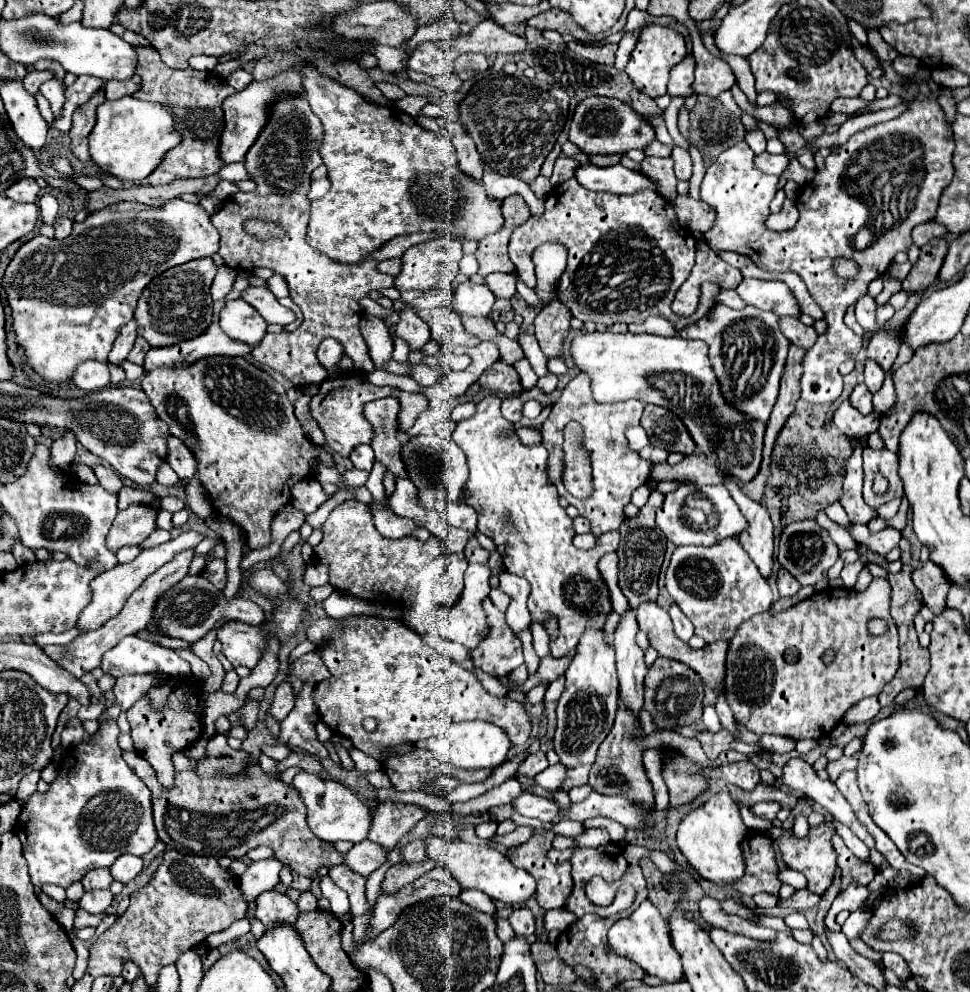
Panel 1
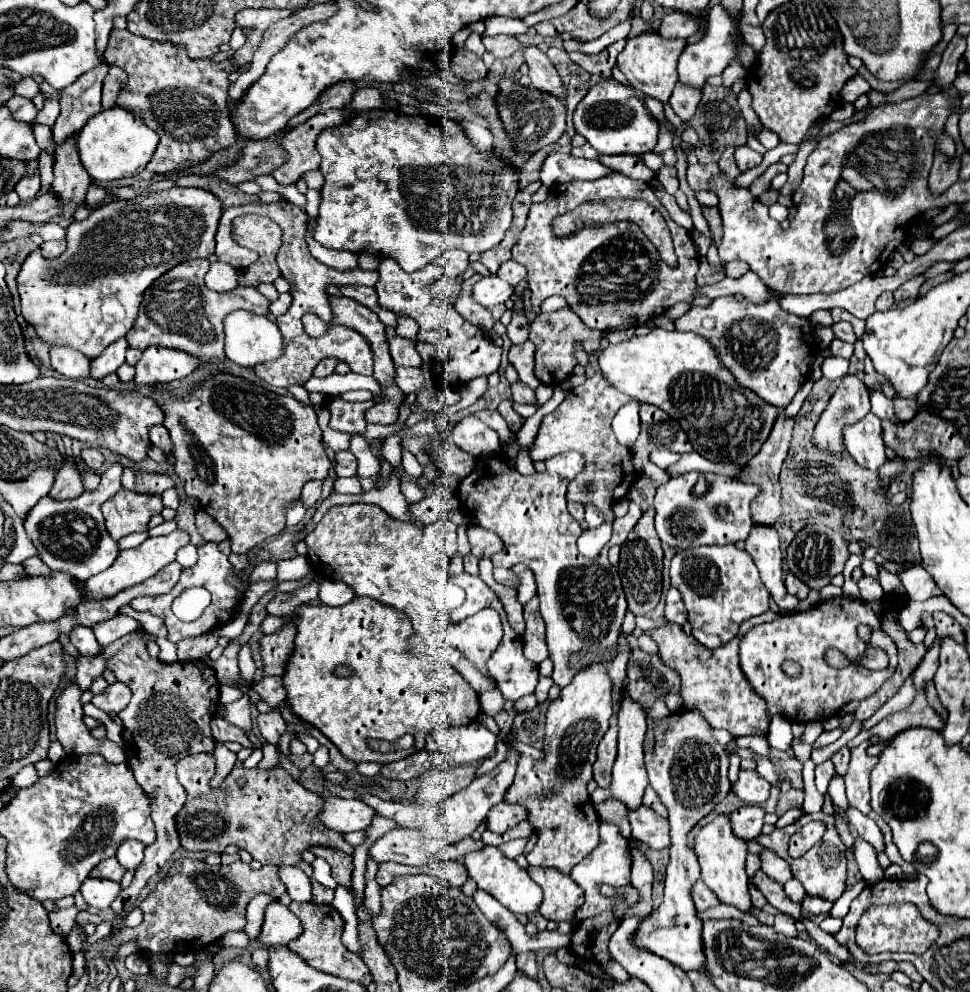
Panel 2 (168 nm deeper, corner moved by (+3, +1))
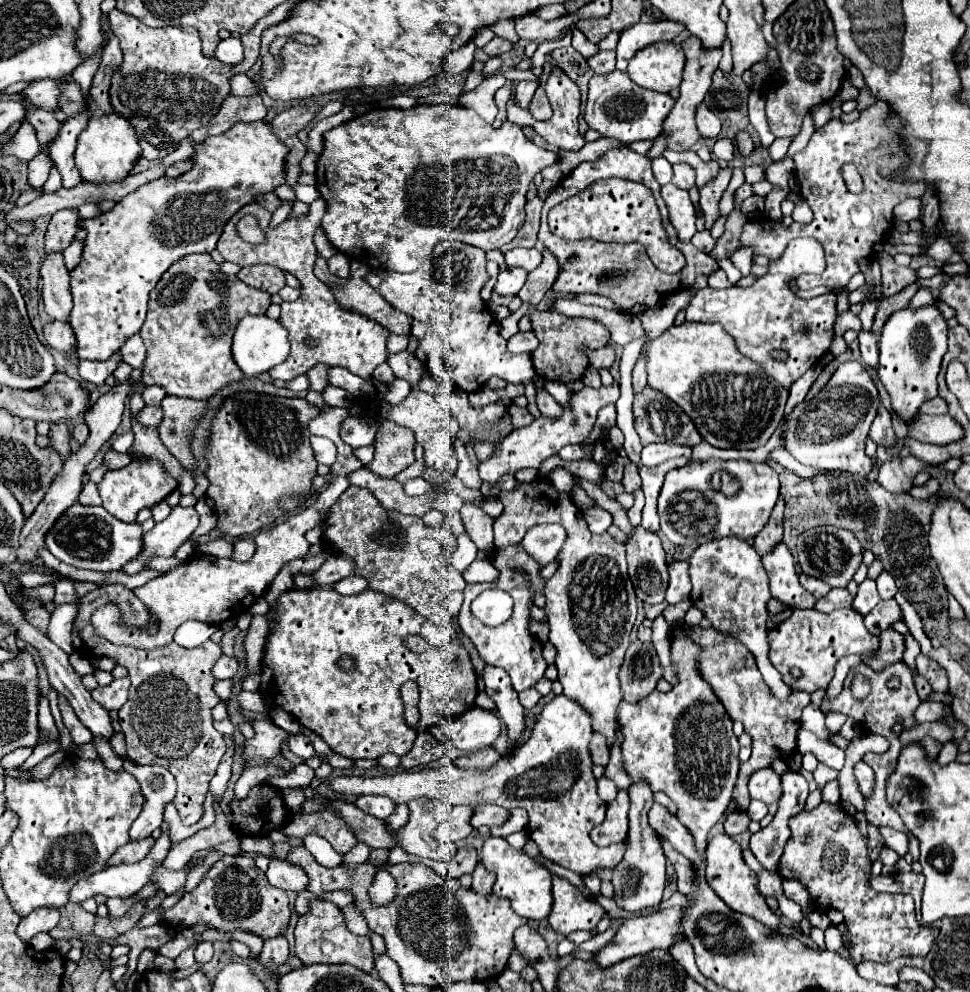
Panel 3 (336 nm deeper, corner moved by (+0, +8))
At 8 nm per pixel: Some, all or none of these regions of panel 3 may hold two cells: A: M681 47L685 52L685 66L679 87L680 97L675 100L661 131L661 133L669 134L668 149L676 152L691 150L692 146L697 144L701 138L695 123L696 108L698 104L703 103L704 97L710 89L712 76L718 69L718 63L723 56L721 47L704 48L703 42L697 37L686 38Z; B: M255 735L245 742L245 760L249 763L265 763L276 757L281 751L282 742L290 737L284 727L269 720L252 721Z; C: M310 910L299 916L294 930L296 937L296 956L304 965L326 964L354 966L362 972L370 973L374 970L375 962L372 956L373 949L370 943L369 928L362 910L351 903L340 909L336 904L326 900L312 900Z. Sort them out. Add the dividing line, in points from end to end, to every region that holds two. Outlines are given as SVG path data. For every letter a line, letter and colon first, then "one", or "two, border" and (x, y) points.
A: one
B: one
C: two, border (341, 909), (344, 923), (353, 932), (368, 937)

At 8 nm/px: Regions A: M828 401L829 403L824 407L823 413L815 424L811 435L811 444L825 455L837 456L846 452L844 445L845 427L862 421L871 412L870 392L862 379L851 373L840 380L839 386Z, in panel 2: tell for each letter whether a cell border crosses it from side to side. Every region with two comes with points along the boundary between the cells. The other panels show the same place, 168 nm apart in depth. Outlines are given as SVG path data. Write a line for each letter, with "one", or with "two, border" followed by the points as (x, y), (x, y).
A: one

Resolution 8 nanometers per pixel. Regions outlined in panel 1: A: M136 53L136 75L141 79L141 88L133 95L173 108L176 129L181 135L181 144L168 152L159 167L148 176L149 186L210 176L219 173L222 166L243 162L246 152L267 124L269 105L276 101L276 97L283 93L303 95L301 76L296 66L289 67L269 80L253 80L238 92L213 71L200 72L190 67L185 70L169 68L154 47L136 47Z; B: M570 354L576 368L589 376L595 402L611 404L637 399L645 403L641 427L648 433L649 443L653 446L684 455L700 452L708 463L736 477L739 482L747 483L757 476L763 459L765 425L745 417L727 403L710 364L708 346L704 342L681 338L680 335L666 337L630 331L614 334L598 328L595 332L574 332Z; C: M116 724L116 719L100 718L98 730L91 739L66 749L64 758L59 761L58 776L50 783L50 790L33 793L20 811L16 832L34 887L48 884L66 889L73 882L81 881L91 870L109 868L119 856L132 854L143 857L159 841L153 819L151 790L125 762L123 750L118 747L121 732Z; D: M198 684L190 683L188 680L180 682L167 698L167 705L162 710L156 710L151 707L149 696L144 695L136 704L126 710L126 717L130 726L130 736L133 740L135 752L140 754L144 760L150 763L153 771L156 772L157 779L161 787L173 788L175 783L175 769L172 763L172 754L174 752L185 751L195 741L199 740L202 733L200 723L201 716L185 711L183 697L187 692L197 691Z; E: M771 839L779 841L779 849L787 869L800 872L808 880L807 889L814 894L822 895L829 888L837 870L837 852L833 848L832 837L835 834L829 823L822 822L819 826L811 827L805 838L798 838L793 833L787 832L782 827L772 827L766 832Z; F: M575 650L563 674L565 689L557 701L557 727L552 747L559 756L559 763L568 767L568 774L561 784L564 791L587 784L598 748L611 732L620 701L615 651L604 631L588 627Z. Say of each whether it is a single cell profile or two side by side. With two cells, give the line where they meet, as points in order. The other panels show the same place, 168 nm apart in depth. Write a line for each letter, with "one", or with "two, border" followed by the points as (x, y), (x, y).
A: two, border (236, 91), (229, 95), (221, 105), (223, 128), (218, 138), (218, 157), (223, 165)
B: two, border (645, 404), (657, 404), (675, 413), (684, 424), (698, 451)
C: one
D: one
E: one
F: one

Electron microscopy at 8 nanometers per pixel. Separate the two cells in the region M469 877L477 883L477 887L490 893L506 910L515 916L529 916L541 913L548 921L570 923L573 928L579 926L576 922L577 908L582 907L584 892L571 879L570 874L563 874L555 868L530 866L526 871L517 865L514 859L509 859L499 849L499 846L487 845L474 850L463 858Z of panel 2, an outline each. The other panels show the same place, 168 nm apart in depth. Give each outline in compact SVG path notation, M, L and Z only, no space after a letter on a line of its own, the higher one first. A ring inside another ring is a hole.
M487 845L474 850L463 858L469 877L477 883L477 887L490 893L506 910L515 916L529 916L537 913L544 899L543 890L531 878L528 870L522 869L514 859L509 859L499 846Z
M530 866L528 873L543 890L544 899L539 908L548 921L570 923L573 928L579 926L576 922L577 908L582 907L584 892L571 879L570 874L563 874L555 868Z

